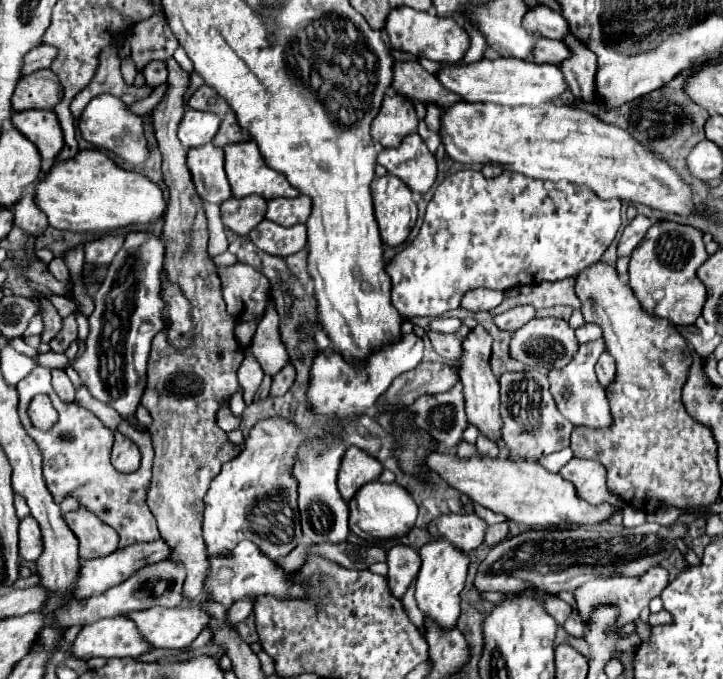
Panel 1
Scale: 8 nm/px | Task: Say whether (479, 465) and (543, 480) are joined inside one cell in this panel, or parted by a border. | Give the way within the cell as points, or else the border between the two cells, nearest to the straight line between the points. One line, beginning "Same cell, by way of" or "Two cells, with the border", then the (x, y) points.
Same cell, by way of (511, 474)

